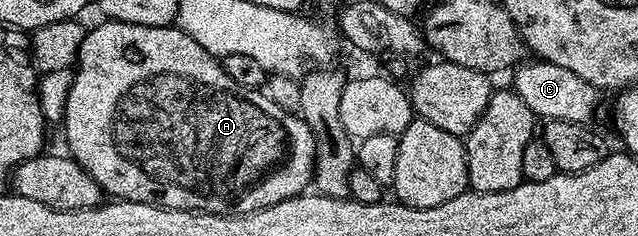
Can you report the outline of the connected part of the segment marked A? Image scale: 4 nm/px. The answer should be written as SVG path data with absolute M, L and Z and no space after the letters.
M106 20L101 23L87 31L78 51L76 67L73 69L74 81L66 92L66 113L62 116L62 124L66 127L69 155L73 156L80 166L84 166L88 174L96 178L107 197L131 200L137 204L159 204L161 208L215 212L217 216L243 216L249 212L271 208L293 196L303 195L311 187L314 174L314 139L312 130L304 123L301 115L293 111L285 112L272 97L265 96L265 91L245 88L232 82L232 78L228 78L228 74L222 69L221 59L208 54L208 50L204 50L200 42L184 34L177 26L157 28L119 20Z

